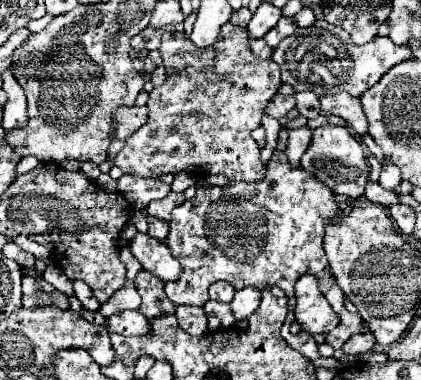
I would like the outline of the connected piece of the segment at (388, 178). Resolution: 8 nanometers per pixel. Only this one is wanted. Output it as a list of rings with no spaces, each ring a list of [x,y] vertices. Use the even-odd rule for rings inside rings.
[[[385,165],[383,167],[383,171],[381,171],[381,177],[379,177],[379,185],[383,187],[383,189],[391,189],[391,191],[395,191],[399,185],[401,185],[401,171],[399,171],[399,167],[395,167],[395,165]]]

